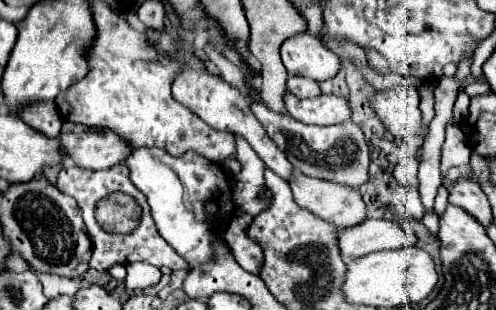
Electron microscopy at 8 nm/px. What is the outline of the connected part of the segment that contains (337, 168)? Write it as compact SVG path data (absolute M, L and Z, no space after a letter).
M257 102L251 108L257 120L267 130L269 138L275 140L275 144L287 154L295 170L303 172L305 176L345 184L351 188L359 188L369 180L369 146L357 124L343 122L335 126L313 126L313 124L303 124L291 118L289 114L287 116L273 114L263 102Z

